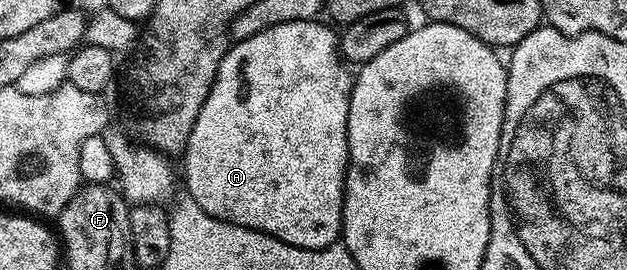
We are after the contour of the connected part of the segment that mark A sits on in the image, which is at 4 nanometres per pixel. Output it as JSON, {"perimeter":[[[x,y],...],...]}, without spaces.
{"perimeter":[[[296,20],[292,23],[276,24],[264,32],[259,32],[251,39],[234,42],[226,51],[224,60],[218,69],[216,80],[212,84],[212,92],[208,92],[208,100],[204,100],[204,108],[200,108],[200,116],[196,116],[196,124],[188,136],[188,144],[184,151],[186,158],[186,190],[185,193],[204,212],[213,218],[219,218],[232,224],[240,224],[244,228],[263,230],[282,242],[292,244],[305,250],[322,250],[326,246],[335,245],[342,232],[342,205],[346,191],[346,167],[350,165],[350,149],[348,148],[348,120],[350,119],[350,88],[352,74],[349,74],[347,63],[340,53],[340,38],[333,34],[321,20]]]}

